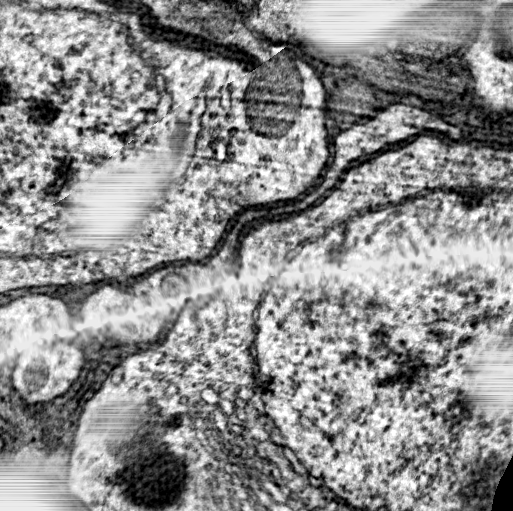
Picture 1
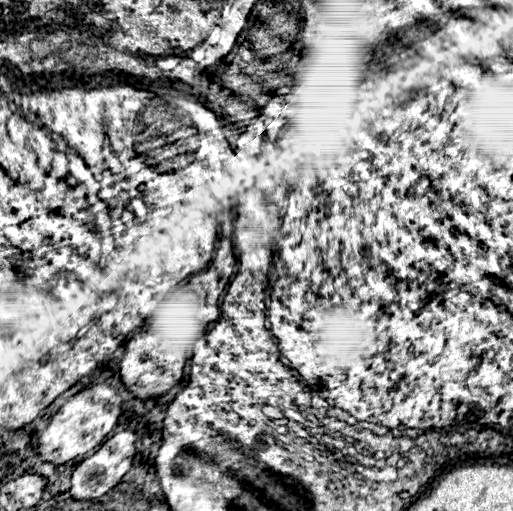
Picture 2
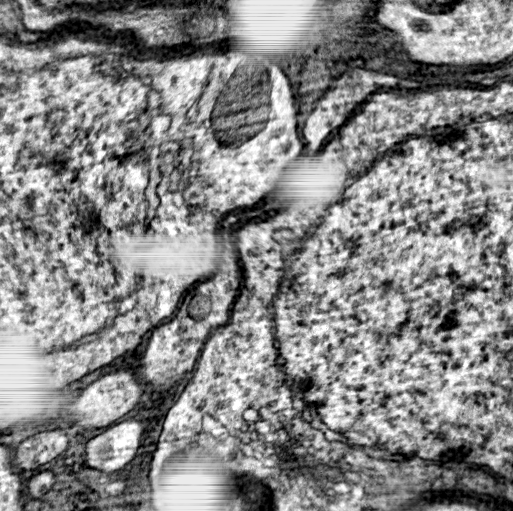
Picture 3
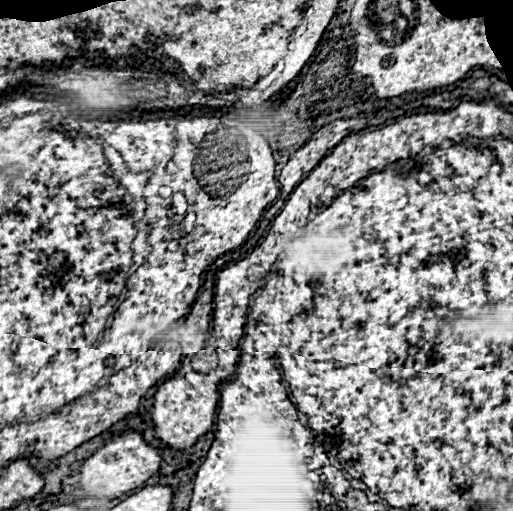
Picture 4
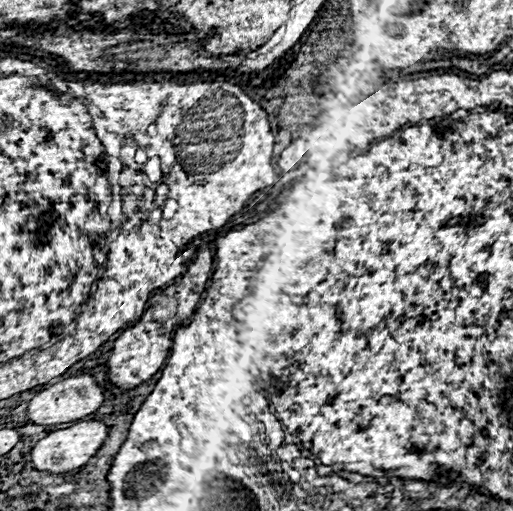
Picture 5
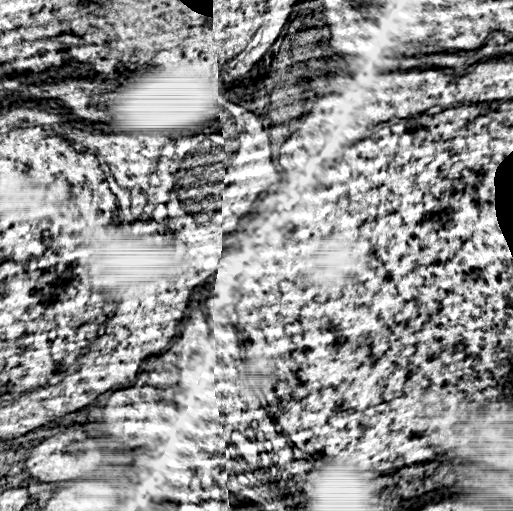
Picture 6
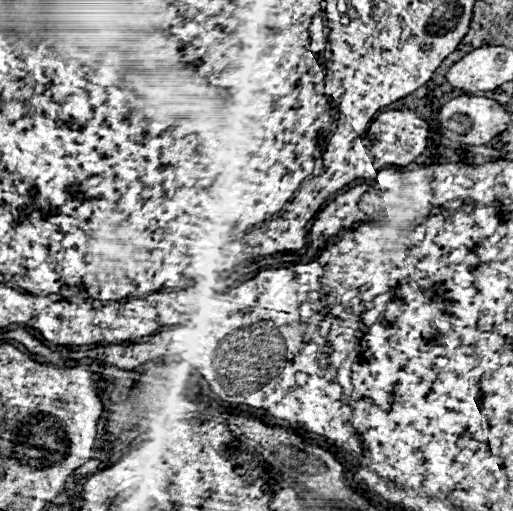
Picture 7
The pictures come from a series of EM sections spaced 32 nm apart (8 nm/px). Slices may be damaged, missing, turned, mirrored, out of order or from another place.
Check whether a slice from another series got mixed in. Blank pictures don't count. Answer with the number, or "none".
none

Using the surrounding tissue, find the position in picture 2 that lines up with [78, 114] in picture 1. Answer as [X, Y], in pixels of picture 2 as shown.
[11, 213]

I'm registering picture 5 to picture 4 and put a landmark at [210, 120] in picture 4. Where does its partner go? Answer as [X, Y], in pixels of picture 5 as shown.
[208, 85]

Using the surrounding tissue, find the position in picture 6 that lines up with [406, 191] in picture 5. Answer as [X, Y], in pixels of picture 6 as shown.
[381, 194]

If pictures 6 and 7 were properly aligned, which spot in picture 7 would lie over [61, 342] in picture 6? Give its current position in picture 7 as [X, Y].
[439, 239]

